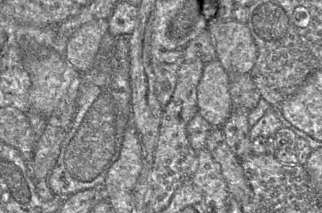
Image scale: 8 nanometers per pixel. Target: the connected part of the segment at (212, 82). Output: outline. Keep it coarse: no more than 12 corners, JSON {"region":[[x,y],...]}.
{"region":[[219,60],[204,65],[198,114],[222,127],[232,114],[229,73]]}

